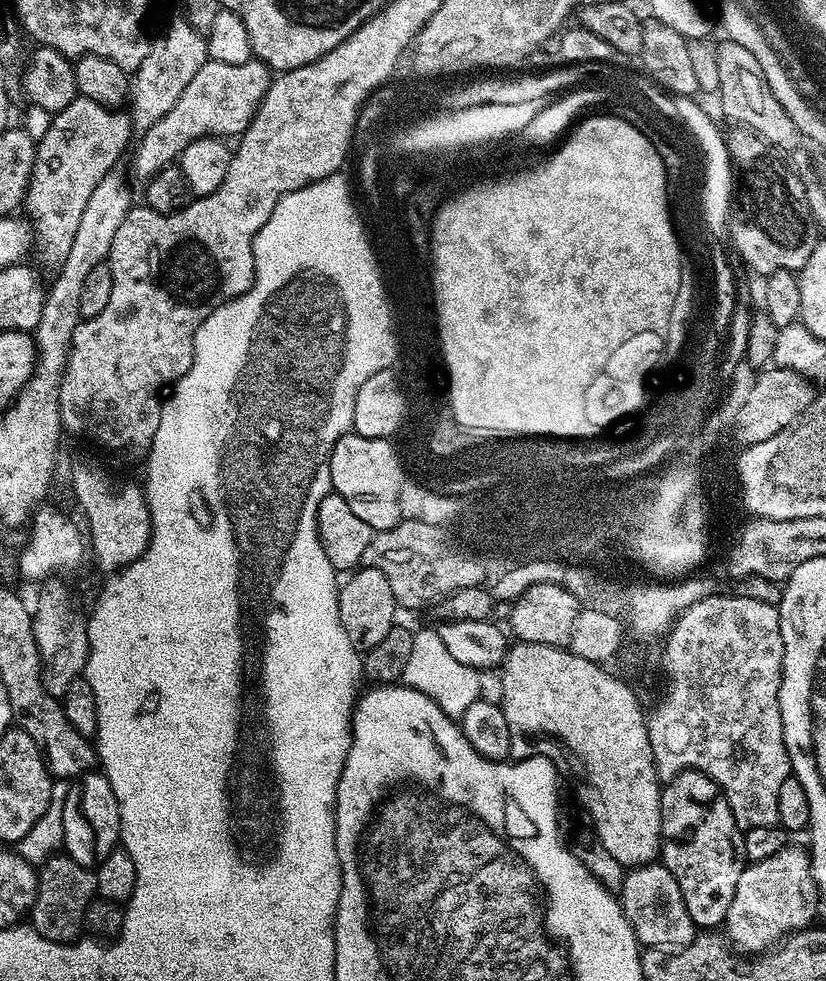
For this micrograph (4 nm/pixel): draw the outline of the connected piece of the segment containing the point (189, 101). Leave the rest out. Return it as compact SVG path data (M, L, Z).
M208 58L169 112L139 137L136 161L132 164L137 178L140 182L151 180L152 175L180 157L190 142L201 140L203 136L239 137L254 118L269 83L270 69L261 60L253 58L241 64L231 64Z

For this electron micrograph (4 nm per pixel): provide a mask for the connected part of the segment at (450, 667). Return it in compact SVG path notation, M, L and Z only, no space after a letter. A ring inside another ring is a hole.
M426 628L414 635L414 650L410 650L410 662L406 662L406 670L402 677L403 683L408 687L426 694L432 701L444 711L447 716L459 718L470 710L475 700L480 699L480 687L478 678L480 672L470 666L462 666L462 662L456 661L450 650L446 650L439 631Z

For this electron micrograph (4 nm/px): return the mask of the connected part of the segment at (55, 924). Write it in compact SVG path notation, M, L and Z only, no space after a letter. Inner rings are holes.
M57 854L38 868L36 897L32 903L30 926L37 934L59 944L75 941L85 931L84 915L87 906L97 895L93 869L83 868L74 858Z

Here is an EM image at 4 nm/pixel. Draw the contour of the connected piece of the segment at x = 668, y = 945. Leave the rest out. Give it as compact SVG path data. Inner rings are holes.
M663 863L642 864L631 869L625 875L618 899L624 909L624 916L630 922L641 945L651 946L656 950L679 950L685 948L698 935L697 926L690 918L690 910L686 910L682 890L678 890L674 874L670 874L670 870Z

